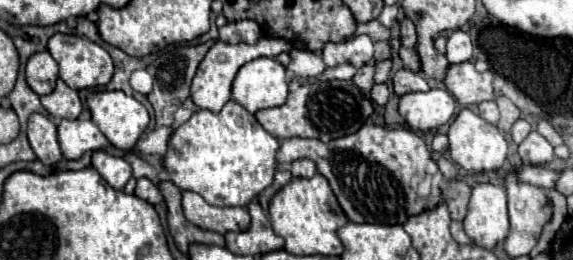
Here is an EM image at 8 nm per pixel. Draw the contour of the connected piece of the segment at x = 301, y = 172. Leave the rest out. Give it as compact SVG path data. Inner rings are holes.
M296 160L292 162L292 176L294 178L312 178L316 174L316 164L312 160Z

